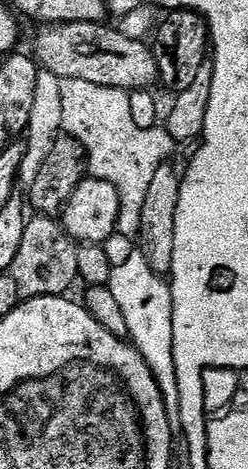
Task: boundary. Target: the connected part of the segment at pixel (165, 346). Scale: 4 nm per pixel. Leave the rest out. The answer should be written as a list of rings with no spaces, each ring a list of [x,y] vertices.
[[[137,252],[123,264],[113,267],[109,277],[109,291],[115,296],[123,317],[127,320],[128,341],[137,347],[147,360],[147,366],[159,384],[159,390],[167,408],[167,420],[171,420],[170,432],[180,435],[181,405],[179,404],[179,376],[175,372],[175,324],[173,323],[173,288],[162,275],[151,268],[147,256]]]

